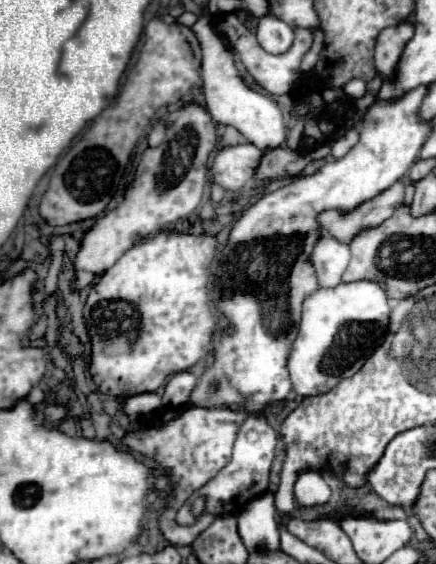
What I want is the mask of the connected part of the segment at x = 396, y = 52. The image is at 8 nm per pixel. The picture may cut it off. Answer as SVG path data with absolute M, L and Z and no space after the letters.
M401 22L397 26L389 26L385 28L379 38L377 38L377 46L375 46L375 66L377 72L383 78L389 78L399 62L399 56L405 48L405 44L409 42L409 38L413 36L415 28L409 22Z

